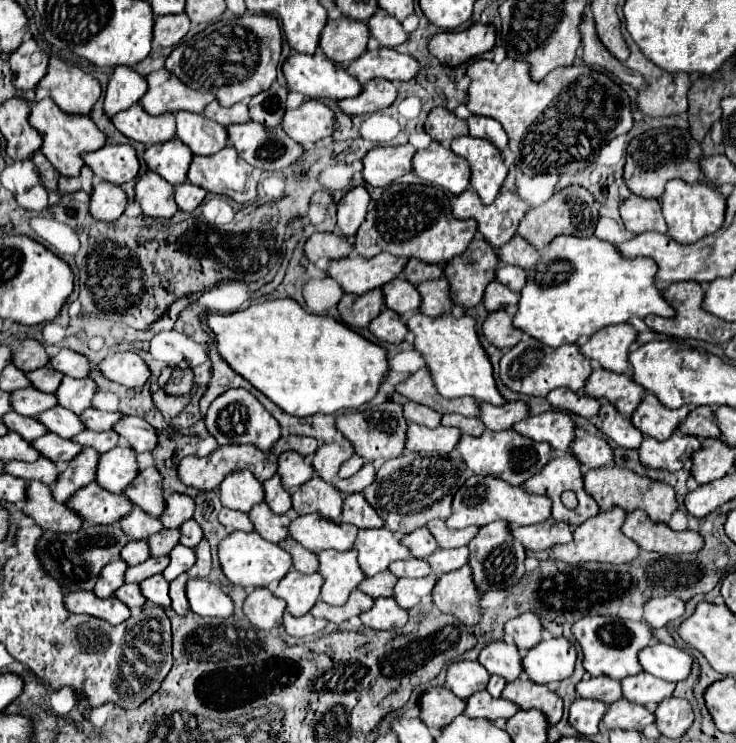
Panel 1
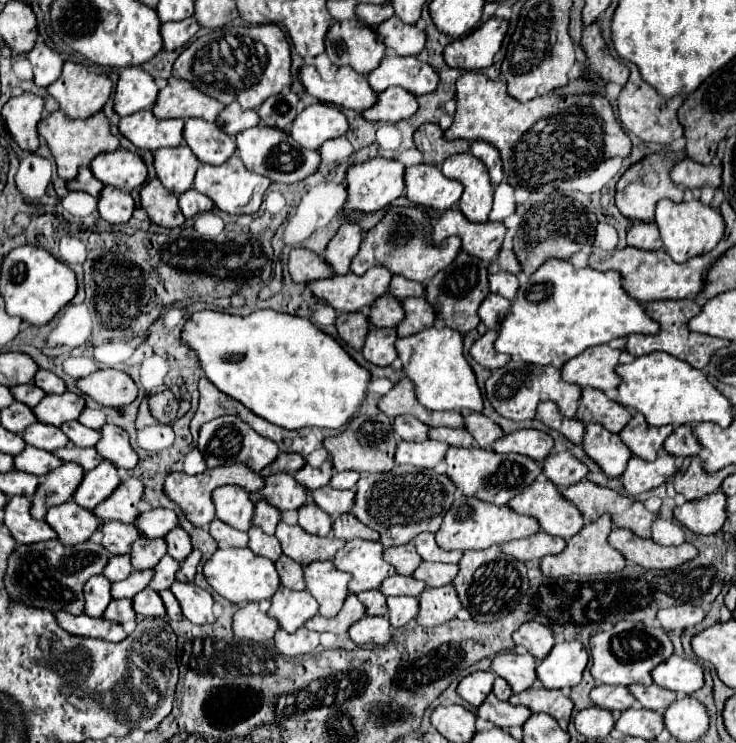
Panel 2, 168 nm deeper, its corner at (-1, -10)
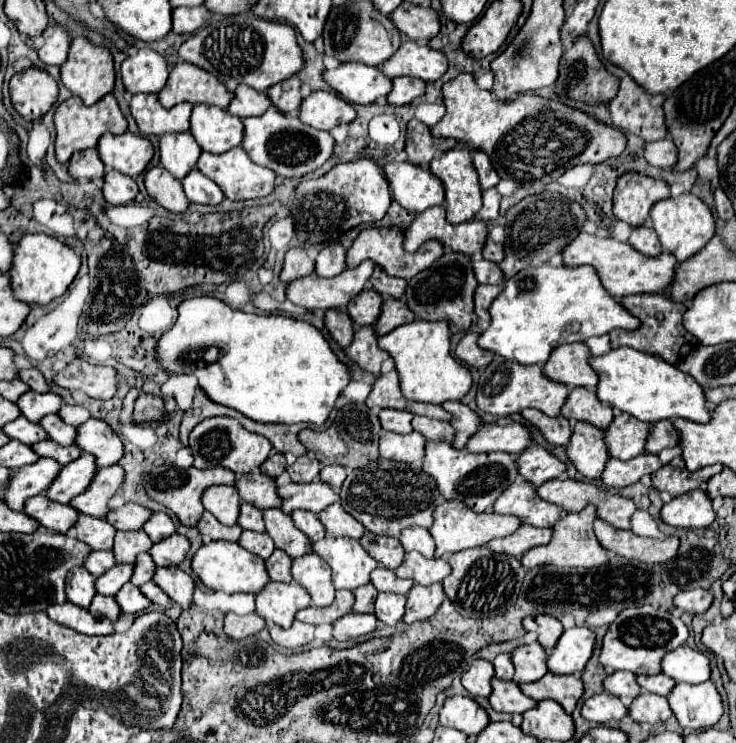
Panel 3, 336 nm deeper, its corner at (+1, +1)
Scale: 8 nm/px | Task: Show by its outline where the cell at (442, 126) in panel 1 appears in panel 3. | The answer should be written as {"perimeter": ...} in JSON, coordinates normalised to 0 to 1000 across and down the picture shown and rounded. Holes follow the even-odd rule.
{"perimeter":[[[558,162],[553,167],[553,188],[550,188],[550,205],[553,205],[553,215],[558,221],[567,221],[572,226],[577,226],[588,210],[607,205],[618,197],[618,188],[607,188],[607,186],[588,186],[583,172],[577,167],[572,167],[569,162]]]}

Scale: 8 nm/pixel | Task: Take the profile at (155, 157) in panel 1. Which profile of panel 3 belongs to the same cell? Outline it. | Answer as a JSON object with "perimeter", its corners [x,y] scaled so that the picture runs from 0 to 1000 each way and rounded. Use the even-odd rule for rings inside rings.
{"perimeter":[[[257,178],[219,183],[219,221],[240,242],[251,240],[273,210],[273,199]]]}

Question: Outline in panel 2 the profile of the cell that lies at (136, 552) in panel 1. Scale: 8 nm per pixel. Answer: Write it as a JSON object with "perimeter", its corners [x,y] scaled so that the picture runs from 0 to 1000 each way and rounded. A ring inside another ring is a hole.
{"perimeter":[[[154,747],[140,769],[140,774],[148,779],[148,782],[167,782],[170,777],[175,777],[181,769],[181,760],[178,760],[178,750],[175,747]]]}

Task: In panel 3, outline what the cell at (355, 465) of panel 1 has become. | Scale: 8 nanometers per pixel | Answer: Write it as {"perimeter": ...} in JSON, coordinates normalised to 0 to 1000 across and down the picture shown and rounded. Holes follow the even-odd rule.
{"perimeter":[[[442,627],[436,635],[433,635],[433,643],[436,643],[436,649],[442,649],[442,651],[447,651],[450,657],[455,657],[455,659],[461,659],[463,657],[463,651],[466,651],[466,646],[469,646],[469,630],[466,627]]]}

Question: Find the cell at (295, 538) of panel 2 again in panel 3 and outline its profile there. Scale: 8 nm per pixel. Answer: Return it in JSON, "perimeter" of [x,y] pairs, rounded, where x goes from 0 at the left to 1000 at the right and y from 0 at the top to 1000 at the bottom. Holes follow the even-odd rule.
{"perimeter":[[[379,684],[360,686],[357,700],[360,700],[360,716],[374,729],[374,738],[385,740],[395,751],[406,751],[417,743],[420,727],[412,721],[412,716],[401,711],[398,700]]]}

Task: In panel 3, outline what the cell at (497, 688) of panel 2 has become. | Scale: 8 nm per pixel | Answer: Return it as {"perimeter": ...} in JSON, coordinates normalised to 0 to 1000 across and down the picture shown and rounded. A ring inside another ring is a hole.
{"perimeter":[[[694,878],[678,880],[670,888],[670,896],[673,896],[673,910],[681,913],[681,915],[694,915],[697,907],[700,907],[700,899],[697,899],[697,891],[694,891]]]}

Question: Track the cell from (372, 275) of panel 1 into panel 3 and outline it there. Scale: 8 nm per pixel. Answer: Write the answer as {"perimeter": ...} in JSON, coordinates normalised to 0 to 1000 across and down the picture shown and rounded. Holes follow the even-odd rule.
{"perimeter":[[[499,350],[485,361],[471,361],[455,374],[433,374],[433,371],[406,374],[390,382],[387,396],[390,404],[420,420],[469,415],[471,406],[496,388],[507,361],[510,355]]]}

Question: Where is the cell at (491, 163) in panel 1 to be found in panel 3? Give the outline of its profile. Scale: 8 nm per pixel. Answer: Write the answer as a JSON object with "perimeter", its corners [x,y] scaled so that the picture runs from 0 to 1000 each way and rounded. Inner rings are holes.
{"perimeter":[[[624,197],[613,199],[613,202],[591,210],[583,218],[583,229],[591,240],[596,240],[602,245],[607,299],[610,301],[626,301],[626,299],[635,299],[635,296],[645,293],[645,288],[656,277],[656,266],[654,266],[654,256],[651,256],[651,240],[645,237],[645,226],[640,221],[640,205],[629,202]]]}

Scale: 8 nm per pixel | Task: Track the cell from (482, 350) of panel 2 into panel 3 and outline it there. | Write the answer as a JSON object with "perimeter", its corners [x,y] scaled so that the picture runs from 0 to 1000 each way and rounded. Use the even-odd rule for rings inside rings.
{"perimeter":[[[635,447],[635,450],[626,455],[626,460],[621,463],[621,468],[618,468],[618,482],[626,485],[632,493],[643,493],[643,495],[648,495],[648,498],[656,498],[656,495],[670,485],[670,479],[667,479],[667,474],[656,474],[656,471],[645,463],[648,455],[651,455],[651,450]]]}

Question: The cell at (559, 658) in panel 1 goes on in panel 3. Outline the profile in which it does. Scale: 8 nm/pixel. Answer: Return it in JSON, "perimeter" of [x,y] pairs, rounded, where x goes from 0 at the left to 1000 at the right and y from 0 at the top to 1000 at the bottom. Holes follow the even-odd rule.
{"perimeter":[[[779,843],[765,851],[743,896],[754,907],[787,907],[808,875],[808,851],[798,843]]]}

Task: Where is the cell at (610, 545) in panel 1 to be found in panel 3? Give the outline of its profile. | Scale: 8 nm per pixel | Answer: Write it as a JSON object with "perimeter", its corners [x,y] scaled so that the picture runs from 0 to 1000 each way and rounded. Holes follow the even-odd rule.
{"perimeter":[[[795,681],[789,689],[781,692],[765,692],[765,697],[760,703],[754,703],[751,708],[751,721],[749,729],[740,735],[730,735],[721,738],[719,743],[711,746],[708,759],[713,767],[721,764],[732,764],[732,762],[757,762],[757,764],[808,764],[825,756],[825,743],[819,740],[817,732],[811,732],[814,727],[806,719],[806,700],[808,700],[808,684],[806,681]]]}

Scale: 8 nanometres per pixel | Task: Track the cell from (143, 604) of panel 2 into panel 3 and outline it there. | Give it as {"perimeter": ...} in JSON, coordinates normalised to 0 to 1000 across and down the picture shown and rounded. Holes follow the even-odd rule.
{"perimeter":[[[175,783],[156,799],[156,810],[162,813],[167,826],[192,826],[205,816],[205,810],[192,799],[192,794],[178,789]]]}

